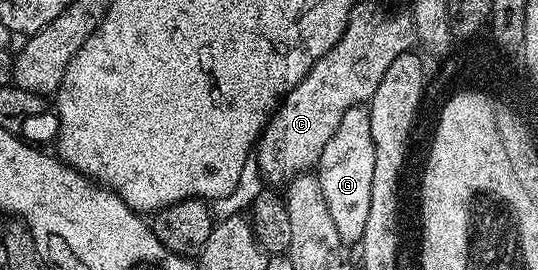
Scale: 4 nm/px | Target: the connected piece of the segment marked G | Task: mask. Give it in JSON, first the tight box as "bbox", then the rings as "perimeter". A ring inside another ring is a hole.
{"bbox":[316,105,376,243],"perimeter":[[[357,105],[344,111],[336,135],[328,139],[328,147],[320,155],[316,176],[323,192],[328,212],[343,243],[361,242],[364,227],[368,224],[368,207],[372,200],[372,170],[376,167],[376,147],[372,143],[370,110],[366,105]]]}

